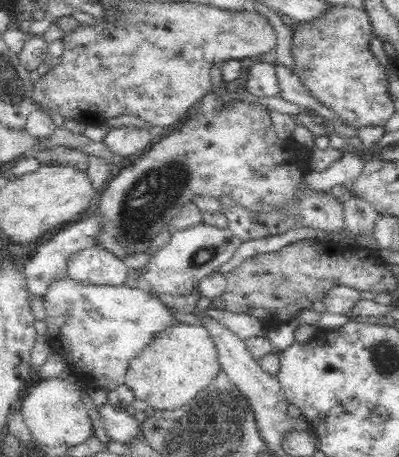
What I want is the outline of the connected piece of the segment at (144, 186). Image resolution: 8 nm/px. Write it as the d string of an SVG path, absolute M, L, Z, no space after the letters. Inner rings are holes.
M233 101L228 106L202 112L195 108L180 124L165 131L165 136L155 145L131 159L105 190L100 194L96 214L103 217L105 228L99 234L97 243L107 247L115 255L125 258L137 252L147 253L146 246L157 231L165 228L166 222L175 216L178 208L190 201L192 194L205 194L217 198L221 193L231 193L235 201L247 209L270 211L291 203L293 211L301 215L301 225L327 229L341 233L345 228L344 205L340 199L333 198L329 192L305 192L300 202L290 202L292 192L303 175L311 170L312 148L293 142L291 135L281 139L275 133L270 119L270 111L259 104ZM295 162L295 168L279 168L279 164Z

